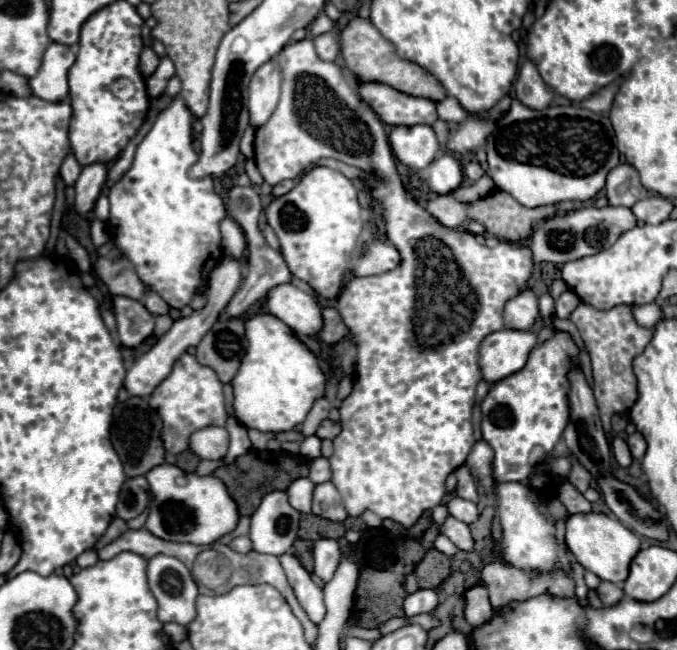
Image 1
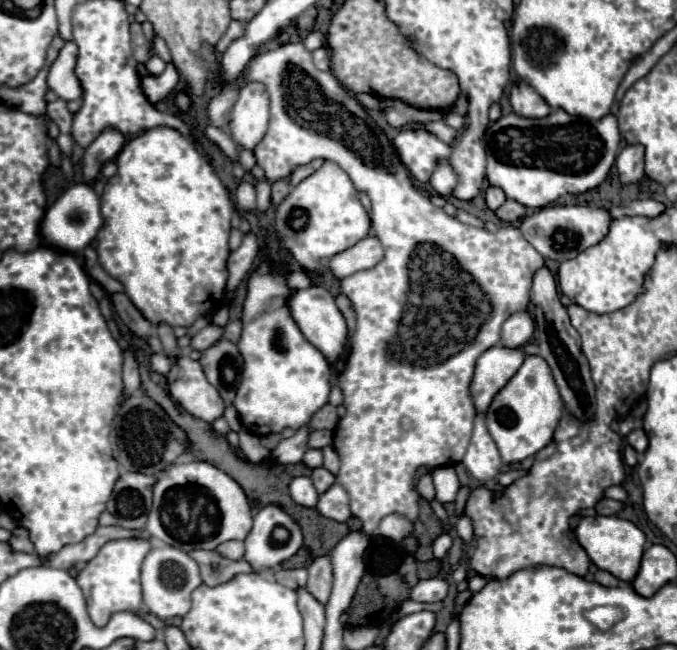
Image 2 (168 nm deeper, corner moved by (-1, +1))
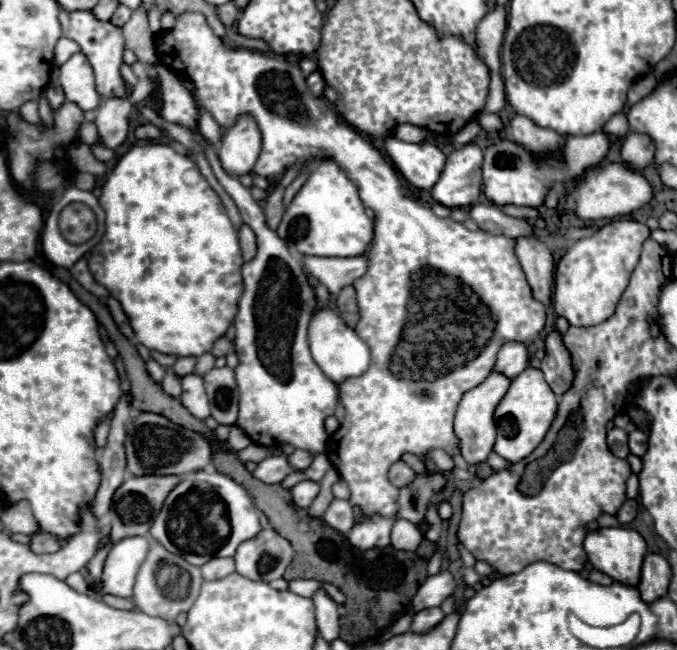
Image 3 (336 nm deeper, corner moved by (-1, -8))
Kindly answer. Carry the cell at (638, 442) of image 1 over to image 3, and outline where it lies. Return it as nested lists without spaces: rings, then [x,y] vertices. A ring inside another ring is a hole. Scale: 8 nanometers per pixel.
[[[634,428],[628,432],[628,446],[630,446],[630,452],[636,454],[636,456],[642,456],[646,452],[646,446],[648,446],[648,434],[640,428]]]

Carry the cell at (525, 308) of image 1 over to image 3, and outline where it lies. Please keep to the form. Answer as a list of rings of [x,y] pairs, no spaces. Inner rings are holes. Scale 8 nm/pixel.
[[[506,342],[498,352],[498,360],[494,370],[502,372],[506,378],[516,378],[528,366],[528,350],[524,344]]]

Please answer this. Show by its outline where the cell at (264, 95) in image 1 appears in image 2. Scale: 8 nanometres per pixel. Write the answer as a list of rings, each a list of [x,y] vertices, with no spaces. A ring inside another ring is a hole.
[[[248,81],[230,111],[230,137],[244,149],[254,149],[268,129],[270,97],[262,83]]]

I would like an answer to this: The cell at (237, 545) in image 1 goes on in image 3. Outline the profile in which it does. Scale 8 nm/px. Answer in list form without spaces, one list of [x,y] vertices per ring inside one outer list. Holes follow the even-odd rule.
[[[214,558],[202,566],[204,580],[220,580],[234,572],[234,558]]]

